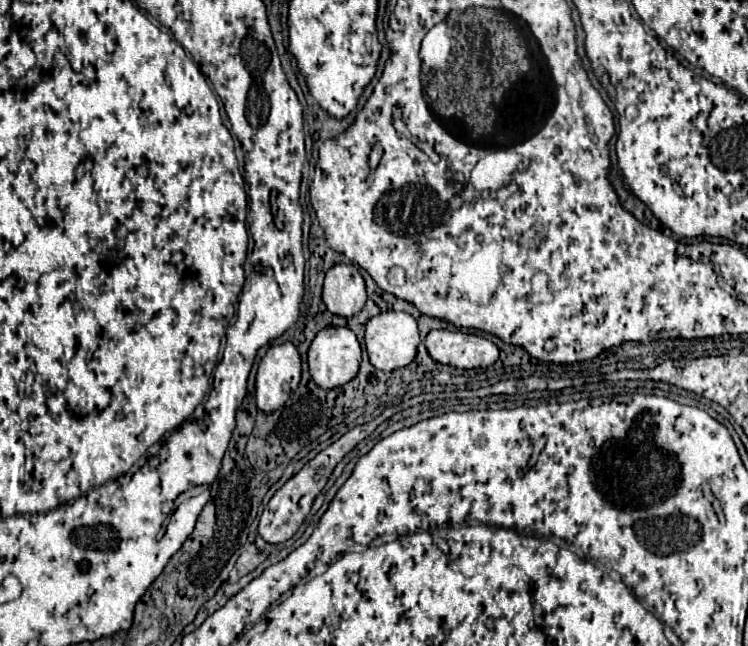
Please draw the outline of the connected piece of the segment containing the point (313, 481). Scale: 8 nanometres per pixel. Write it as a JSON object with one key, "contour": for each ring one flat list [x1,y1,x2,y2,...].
{"contour":[[372,420,368,424,362,424,360,428,352,428,352,432,348,432,348,436,342,436,340,440,336,440,336,444,332,444,332,448,324,448,324,452,320,452,320,456,316,456,316,460,310,460,298,474,294,474,274,496,272,500,266,504,262,516,260,516,260,524,258,524,258,534,268,542,268,544,280,544,286,542,288,538,294,536,294,532,300,528,300,524,304,522,304,518,308,516,314,498,322,492,322,488,326,486,330,474,334,472,336,464,358,444,362,442,366,436,370,436,374,430,378,428,378,420]]}

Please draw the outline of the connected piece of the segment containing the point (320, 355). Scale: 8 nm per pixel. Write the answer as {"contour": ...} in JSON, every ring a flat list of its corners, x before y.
{"contour":[[330,326,330,328,320,330,308,350,310,376,324,390,332,390,332,388,338,388,350,382,358,372,360,360,362,360,362,350,356,340,356,334,346,326]]}

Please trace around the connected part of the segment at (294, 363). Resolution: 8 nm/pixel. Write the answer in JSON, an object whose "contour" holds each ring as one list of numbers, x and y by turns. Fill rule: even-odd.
{"contour":[[292,342,268,348,256,374,256,404,262,412,280,408,300,382,300,354]]}

